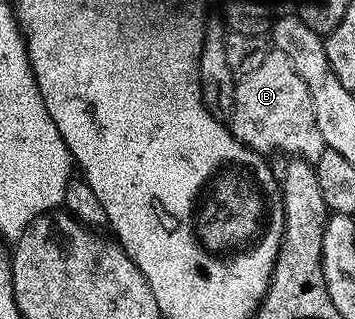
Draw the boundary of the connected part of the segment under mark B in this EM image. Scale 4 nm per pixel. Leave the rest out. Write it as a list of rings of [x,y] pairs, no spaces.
[[[275,47],[269,48],[259,68],[237,80],[230,128],[237,139],[255,153],[289,153],[289,158],[314,163],[326,148],[322,131],[318,131],[318,119],[314,119],[310,87],[306,87],[302,75],[294,71],[294,63]]]

